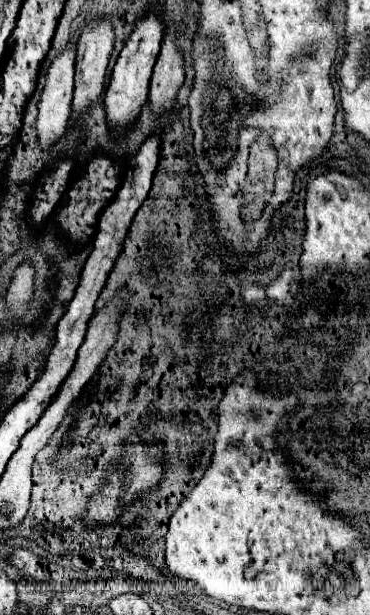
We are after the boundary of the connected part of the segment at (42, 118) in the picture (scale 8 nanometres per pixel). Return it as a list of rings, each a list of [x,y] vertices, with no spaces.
[[[67,48],[53,60],[47,72],[47,84],[39,102],[37,142],[41,150],[49,150],[61,140],[69,126],[71,100],[73,100],[73,74],[75,74],[75,48]]]

